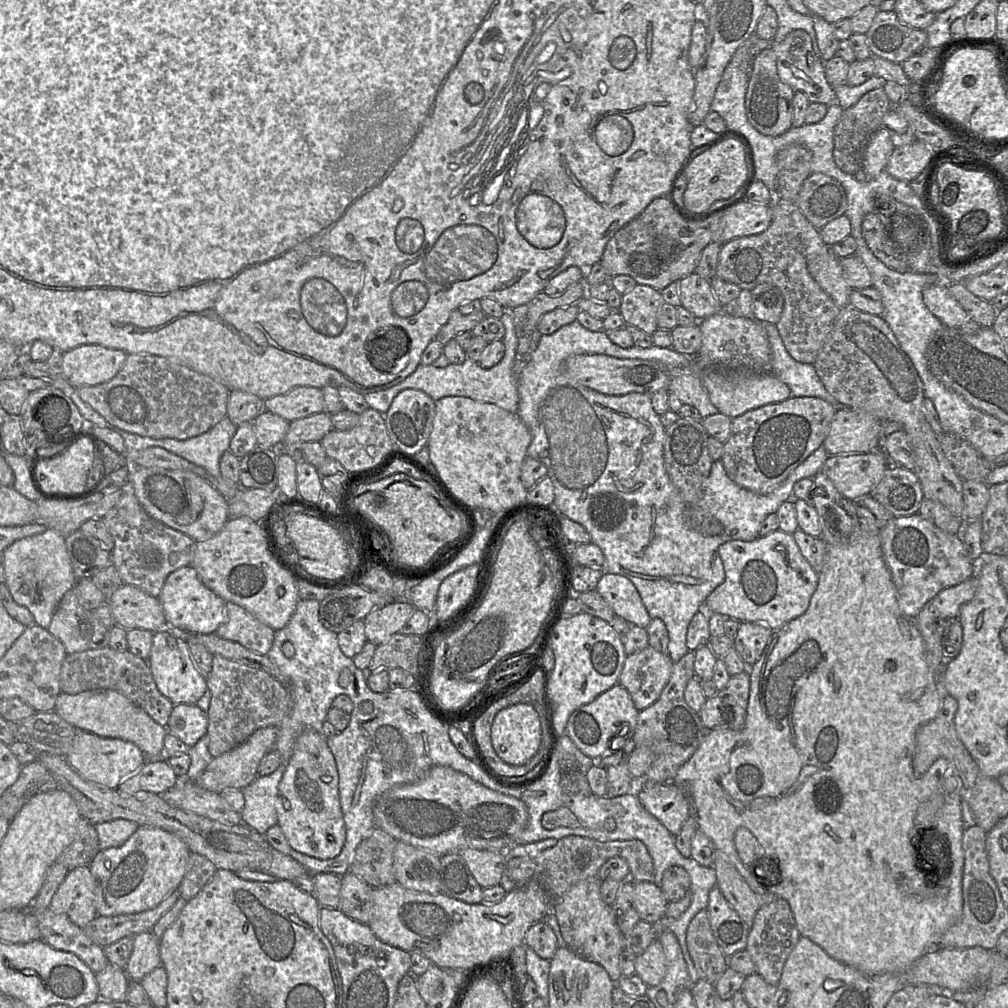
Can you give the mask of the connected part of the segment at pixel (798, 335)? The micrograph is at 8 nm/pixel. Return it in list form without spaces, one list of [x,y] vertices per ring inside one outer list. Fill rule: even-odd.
[[[776,199],[771,206],[772,221],[762,233],[734,238],[721,246],[716,275],[738,285],[743,290],[751,291],[755,286],[768,283],[776,286],[783,295],[784,306],[776,326],[788,353],[798,362],[813,364],[822,349],[834,321],[840,313],[831,297],[814,280],[807,268],[807,262],[822,253],[830,252],[810,221],[803,215],[796,202]]]

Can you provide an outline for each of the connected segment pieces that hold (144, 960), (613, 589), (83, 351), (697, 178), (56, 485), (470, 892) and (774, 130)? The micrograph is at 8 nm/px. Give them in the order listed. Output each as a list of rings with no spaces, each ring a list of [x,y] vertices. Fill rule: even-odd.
[[[152,931],[134,936],[133,951],[125,968],[130,980],[140,982],[147,974],[162,965],[159,942]]]
[[[604,572],[596,591],[606,600],[614,614],[631,625],[647,628],[651,617],[633,582],[620,574]]]
[[[84,344],[64,352],[63,379],[73,387],[93,386],[111,380],[128,354],[97,344]]]
[[[727,139],[709,150],[702,151],[686,171],[684,205],[692,211],[709,210],[715,201],[734,195],[746,181],[747,172],[743,147],[735,139]]]
[[[83,438],[62,456],[40,462],[36,475],[45,491],[77,495],[86,489],[91,466],[92,444],[88,438]]]
[[[458,852],[440,858],[441,894],[469,904],[483,902],[483,889]]]
[[[772,48],[757,53],[751,61],[745,107],[747,118],[760,133],[778,136],[792,127],[793,96],[795,90],[783,83],[777,71],[776,55]]]

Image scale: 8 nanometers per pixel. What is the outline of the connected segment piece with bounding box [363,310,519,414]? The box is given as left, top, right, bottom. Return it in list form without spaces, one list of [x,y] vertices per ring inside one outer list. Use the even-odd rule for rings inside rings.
[[[505,310],[500,318],[505,328],[503,343],[505,354],[502,360],[495,366],[485,369],[469,358],[462,364],[449,364],[446,367],[438,368],[430,365],[420,364],[417,369],[401,383],[384,391],[373,392],[363,395],[370,408],[385,414],[393,399],[405,389],[421,390],[428,394],[434,401],[447,396],[463,396],[476,401],[494,404],[509,412],[516,413],[519,406],[518,379],[513,374],[513,363],[517,350],[517,336],[511,315],[511,310]]]

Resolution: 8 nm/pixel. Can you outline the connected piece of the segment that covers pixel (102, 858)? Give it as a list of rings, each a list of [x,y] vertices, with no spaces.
[[[139,826],[120,847],[102,849],[90,864],[95,879],[98,916],[135,914],[157,907],[177,891],[191,851],[176,835],[162,829]]]

